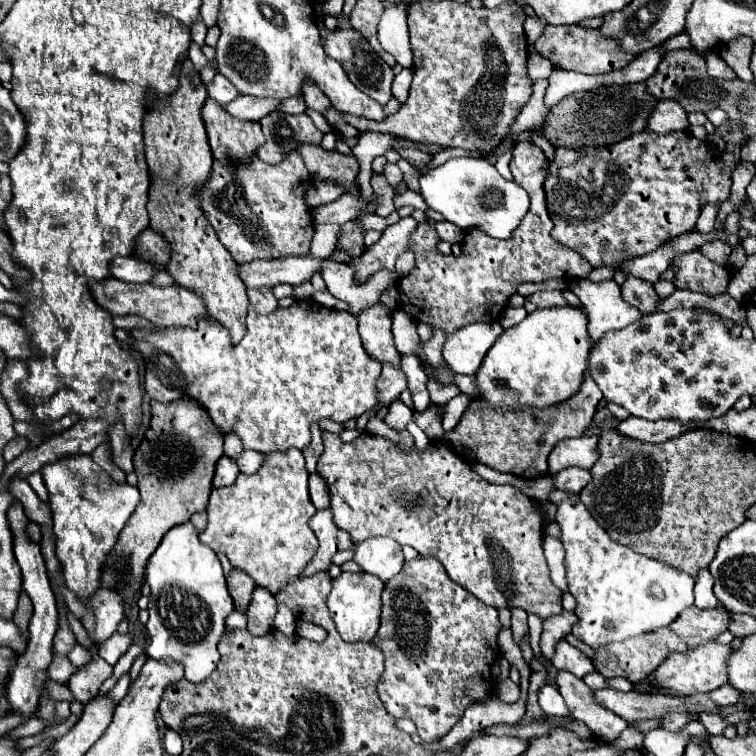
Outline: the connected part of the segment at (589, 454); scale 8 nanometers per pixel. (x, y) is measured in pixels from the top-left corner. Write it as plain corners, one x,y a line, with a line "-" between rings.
579,436
559,442
559,446
555,446
555,450
549,454
549,474
557,474
559,470
569,466
589,470
599,458
597,442
597,436

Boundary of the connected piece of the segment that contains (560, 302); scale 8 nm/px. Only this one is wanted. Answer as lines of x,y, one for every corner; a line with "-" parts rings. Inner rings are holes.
559,290
555,292
535,292
525,298
525,310
531,314
539,308
553,308
553,306
565,306
565,298
561,296

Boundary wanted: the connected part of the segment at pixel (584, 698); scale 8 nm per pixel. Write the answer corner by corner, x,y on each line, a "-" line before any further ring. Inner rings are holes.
559,672
557,688
565,698
569,714
585,722
591,728
591,732
603,742
613,742
615,734
621,734
629,726
623,718
611,714
611,710
595,702
593,692
587,684
581,682
581,678
575,678
569,672

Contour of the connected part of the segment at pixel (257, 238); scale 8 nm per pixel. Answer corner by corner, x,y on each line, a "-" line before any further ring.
291,152
283,162
271,166
263,160
255,158
251,166
237,166
235,170
225,168
219,162
213,162
209,180
201,186
199,206
213,226
221,244
231,252
237,264
255,260
255,258
287,258
287,256
303,256
309,252
309,244
313,238
313,224
309,218
309,206
305,204
305,192
313,184
311,174
303,164
299,152

